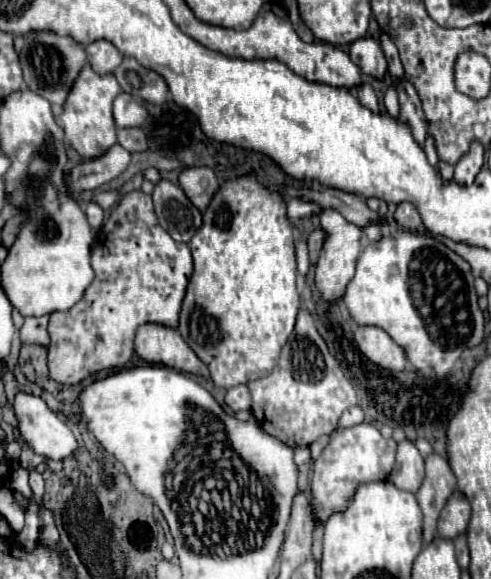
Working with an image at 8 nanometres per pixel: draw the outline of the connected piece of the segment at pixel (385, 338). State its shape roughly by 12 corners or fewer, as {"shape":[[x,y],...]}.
{"shape":[[357,327],[359,351],[375,365],[403,371],[407,357],[383,329]]}

